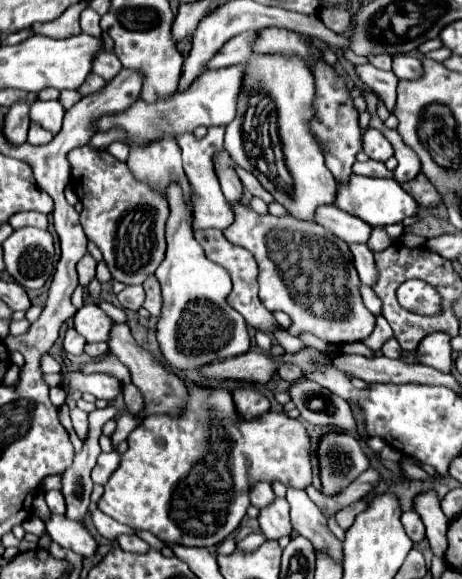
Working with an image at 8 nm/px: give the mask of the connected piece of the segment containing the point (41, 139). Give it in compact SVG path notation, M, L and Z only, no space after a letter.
M30 123L30 131L28 131L28 143L30 145L46 145L54 139L54 135L46 129L42 129L38 123Z

